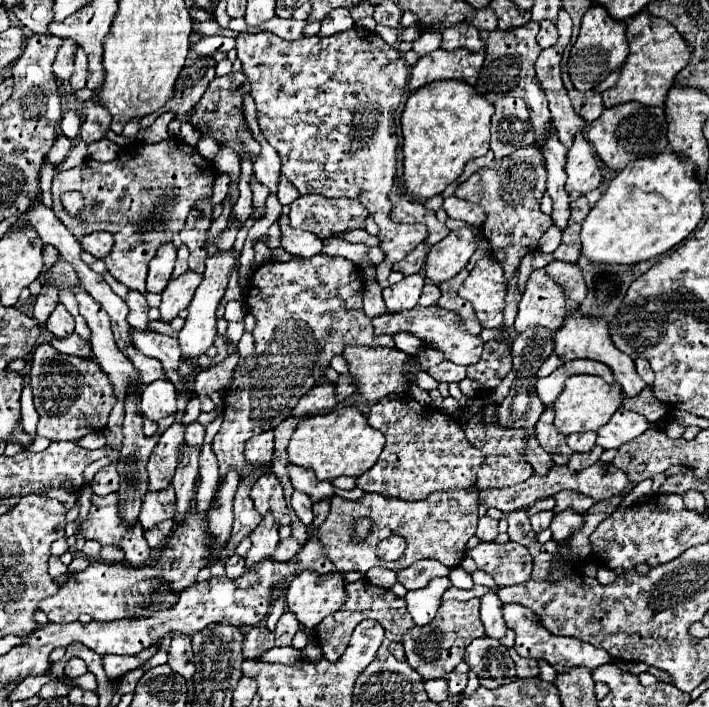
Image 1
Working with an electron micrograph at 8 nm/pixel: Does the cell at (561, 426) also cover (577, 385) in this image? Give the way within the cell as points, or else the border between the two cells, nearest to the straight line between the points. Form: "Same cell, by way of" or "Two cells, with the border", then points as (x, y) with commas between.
Same cell, by way of (582, 407)

